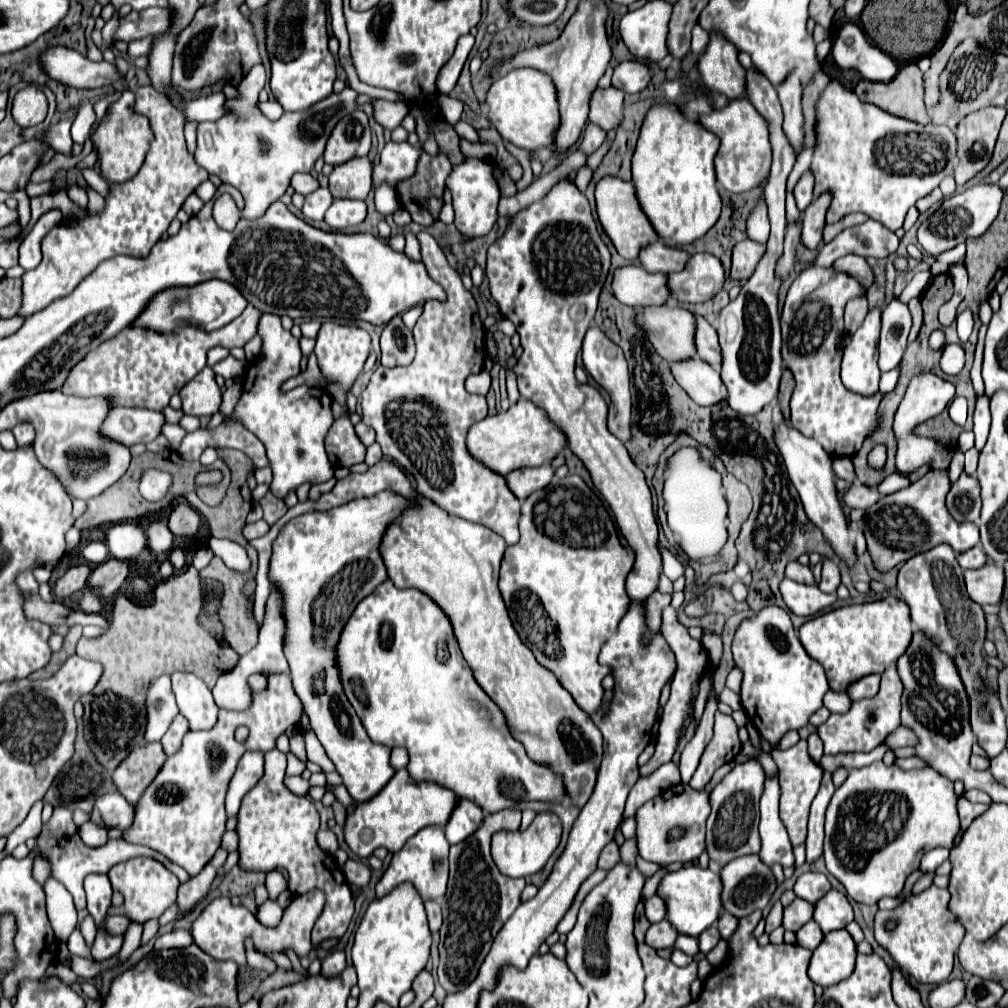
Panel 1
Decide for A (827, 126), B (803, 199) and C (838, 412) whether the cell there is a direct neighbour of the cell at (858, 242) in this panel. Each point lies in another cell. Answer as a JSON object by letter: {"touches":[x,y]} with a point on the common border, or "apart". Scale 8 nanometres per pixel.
{"A":{"touches":[882,223]},"B":"apart","C":{"touches":[822,265]}}

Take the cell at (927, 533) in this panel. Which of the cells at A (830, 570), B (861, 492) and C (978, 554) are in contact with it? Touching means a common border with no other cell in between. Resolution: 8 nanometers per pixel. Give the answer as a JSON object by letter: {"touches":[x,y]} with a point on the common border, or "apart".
{"A":"apart","B":{"touches":[875,502]},"C":{"touches":[968,549]}}

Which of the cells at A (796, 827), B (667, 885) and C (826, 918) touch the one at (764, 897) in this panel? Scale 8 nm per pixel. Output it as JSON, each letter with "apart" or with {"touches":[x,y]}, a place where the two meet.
{"A":"apart","B":{"touches":[722,888]},"C":"apart"}

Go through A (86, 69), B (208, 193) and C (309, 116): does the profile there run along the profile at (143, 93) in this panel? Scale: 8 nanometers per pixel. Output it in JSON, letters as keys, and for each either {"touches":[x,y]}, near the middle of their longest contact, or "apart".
{"A":"apart","B":{"touches":[199,184]},"C":{"touches":[199,164]}}

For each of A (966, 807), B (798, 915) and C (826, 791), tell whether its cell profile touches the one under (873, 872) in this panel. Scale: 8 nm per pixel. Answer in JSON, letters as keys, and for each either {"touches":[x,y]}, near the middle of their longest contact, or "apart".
{"A":{"touches":[958,815]},"B":"apart","C":{"touches":[824,821]}}

